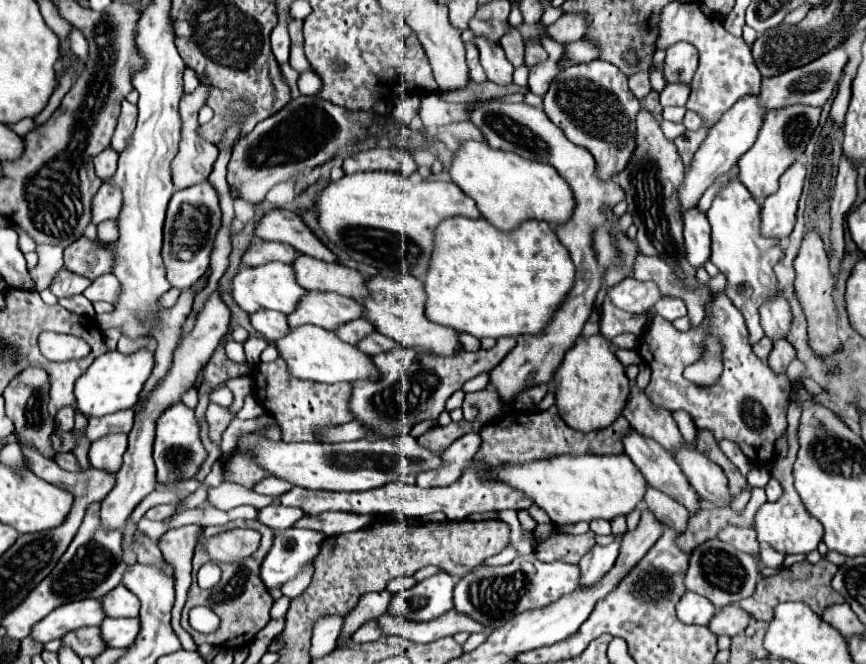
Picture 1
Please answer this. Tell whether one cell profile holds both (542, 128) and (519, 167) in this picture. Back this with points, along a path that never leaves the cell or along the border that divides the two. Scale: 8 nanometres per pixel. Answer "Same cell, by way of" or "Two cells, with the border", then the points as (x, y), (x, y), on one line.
Two cells, with the border (485, 141), (496, 149), (517, 153), (519, 156), (524, 157), (524, 159), (551, 165), (558, 171), (560, 177), (567, 181), (570, 189)

